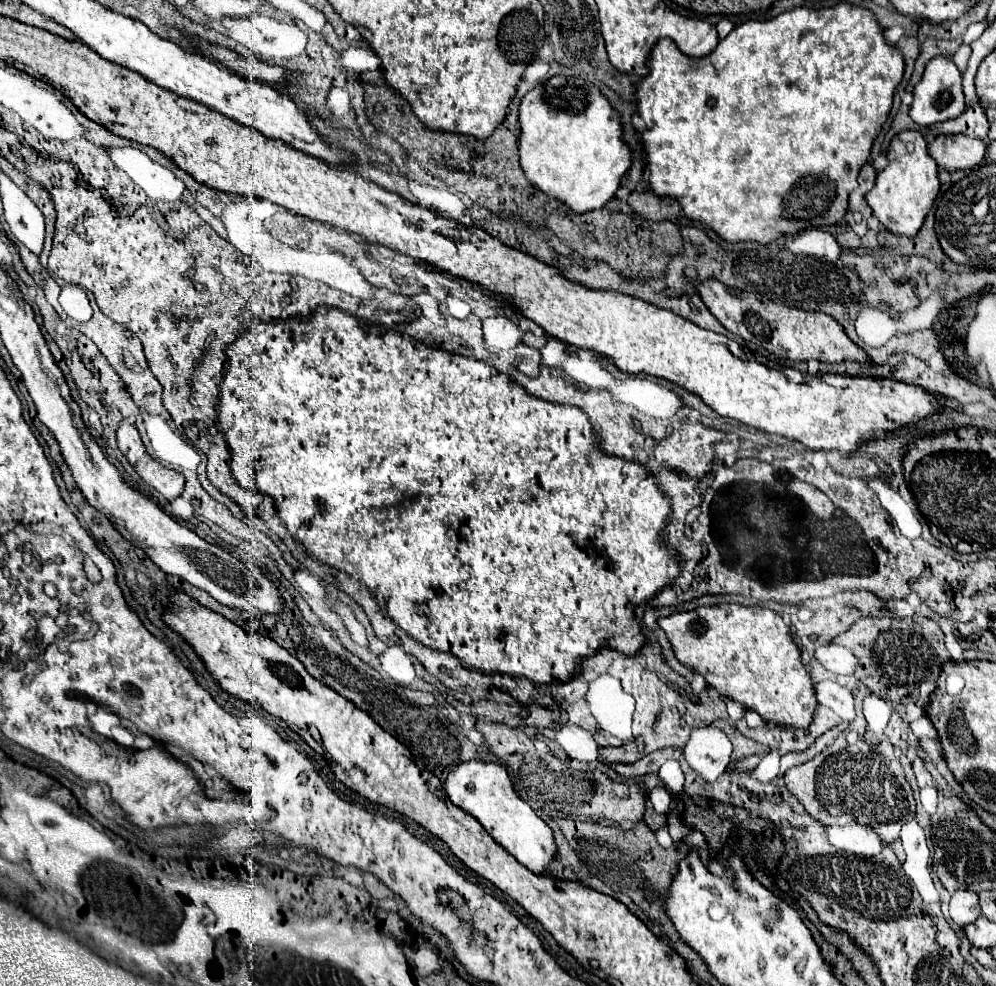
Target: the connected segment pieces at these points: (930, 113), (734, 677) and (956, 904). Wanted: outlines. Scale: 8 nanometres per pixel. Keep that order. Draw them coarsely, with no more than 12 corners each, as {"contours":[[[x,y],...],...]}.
{"contours":[[[952,58],[926,64],[910,118],[920,126],[964,112]],[[768,608],[658,620],[676,660],[764,722],[806,728],[810,674]],[[956,890],[950,916],[956,926],[966,926],[980,916],[978,896]]]}

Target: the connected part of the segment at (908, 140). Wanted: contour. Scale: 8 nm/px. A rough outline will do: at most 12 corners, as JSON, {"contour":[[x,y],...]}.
{"contour":[[918,130],[896,134],[864,198],[914,238],[940,192]]}

